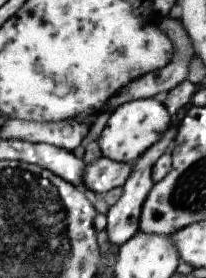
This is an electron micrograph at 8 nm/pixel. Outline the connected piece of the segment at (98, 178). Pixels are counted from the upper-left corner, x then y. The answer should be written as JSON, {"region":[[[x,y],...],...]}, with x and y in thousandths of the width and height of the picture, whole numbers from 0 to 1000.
{"region":[[[500,561],[417,594],[403,680],[447,683],[456,698],[500,709],[529,683],[602,669],[646,612],[650,586],[578,586]]]}

